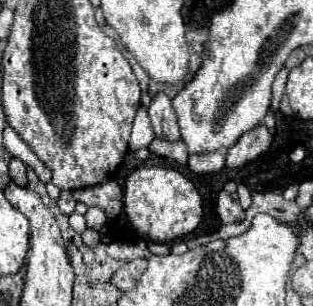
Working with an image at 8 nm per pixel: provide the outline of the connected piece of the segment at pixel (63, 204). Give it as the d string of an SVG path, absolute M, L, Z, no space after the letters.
M62 191L60 199L58 199L58 207L62 213L66 215L72 215L74 209L76 209L76 199L72 199L72 193L70 191Z

